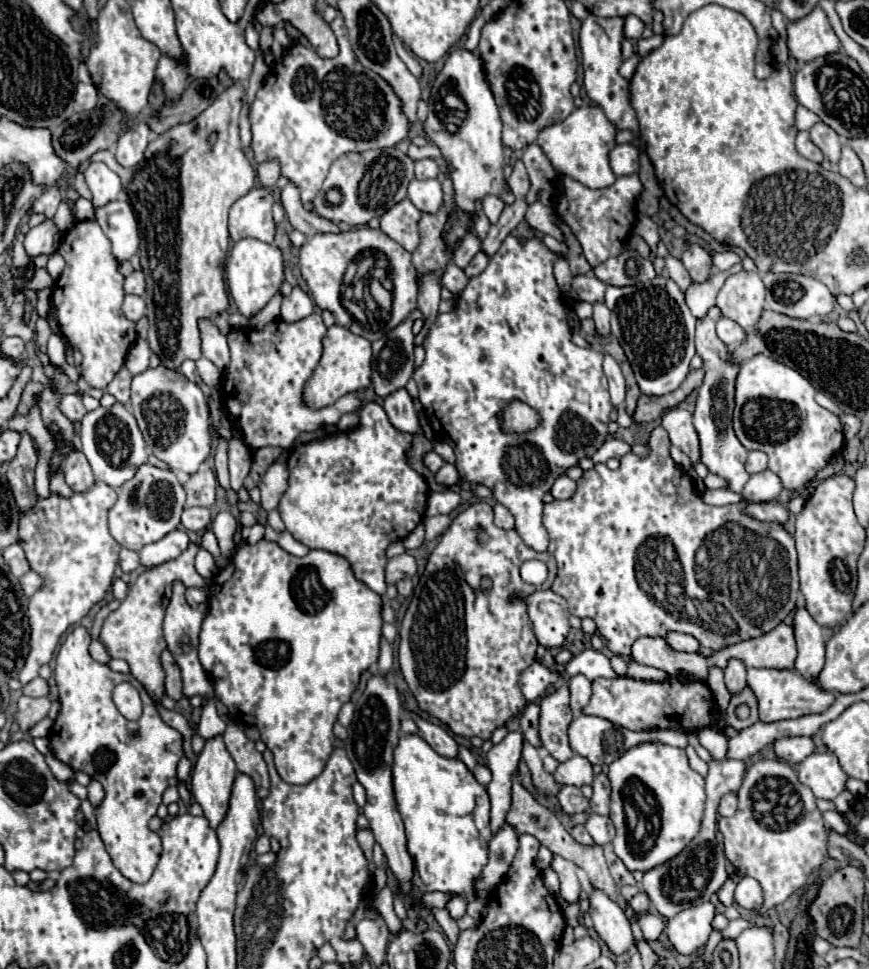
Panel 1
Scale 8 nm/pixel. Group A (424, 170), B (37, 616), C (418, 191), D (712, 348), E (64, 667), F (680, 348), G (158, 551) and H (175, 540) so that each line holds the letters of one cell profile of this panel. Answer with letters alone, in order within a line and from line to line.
A
B
C
D
E
F
G H

